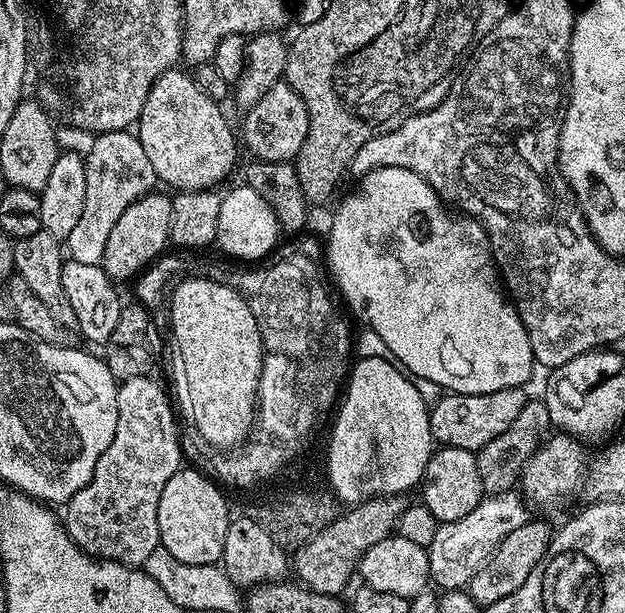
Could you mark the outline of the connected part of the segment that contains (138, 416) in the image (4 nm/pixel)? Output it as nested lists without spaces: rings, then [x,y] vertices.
[[[150,375],[124,379],[118,385],[116,437],[100,453],[92,481],[64,504],[64,526],[71,541],[98,561],[141,568],[160,546],[156,509],[168,477],[184,463],[184,447],[178,444],[178,423],[166,391]]]

